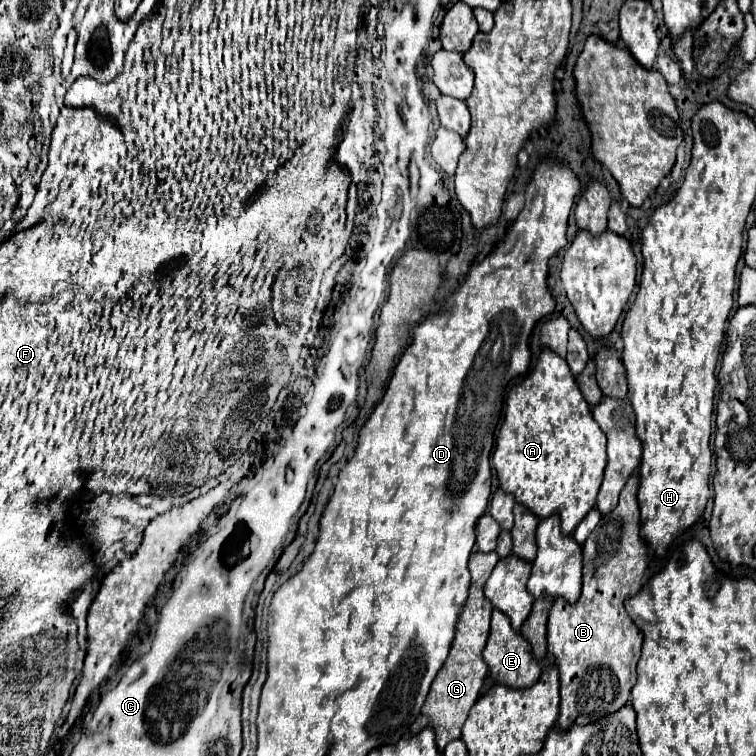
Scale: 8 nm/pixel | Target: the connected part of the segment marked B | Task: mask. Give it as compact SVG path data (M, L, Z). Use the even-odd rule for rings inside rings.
M633 473L625 485L625 489L621 491L621 497L619 497L619 503L617 507L609 513L609 515L603 515L599 525L595 527L595 531L587 537L587 541L583 543L583 593L579 597L577 603L569 604L565 599L557 598L553 602L551 611L549 611L549 623L547 623L547 661L555 661L557 667L559 667L559 681L561 681L561 713L559 713L559 725L563 729L569 729L573 725L587 725L587 723L593 723L593 721L599 721L601 717L609 715L609 713L615 713L617 709L621 709L627 699L629 699L629 693L637 681L637 661L639 661L639 655L641 655L641 645L643 645L643 633L641 629L631 621L631 617L627 615L625 607L623 607L623 599L627 599L629 595L637 593L643 585L643 575L645 575L645 569L647 569L647 563L649 563L649 555L647 555L647 545L641 537L641 517L639 517L639 503L637 503L637 489L639 489L639 477Z

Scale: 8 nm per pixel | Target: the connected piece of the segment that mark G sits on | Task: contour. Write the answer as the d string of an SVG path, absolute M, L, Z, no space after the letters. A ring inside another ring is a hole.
M473 553L469 557L469 571L471 571L471 589L469 589L469 599L465 603L465 611L461 613L461 619L457 623L457 637L451 647L449 663L441 669L441 675L431 685L431 691L427 695L427 701L421 709L421 715L417 719L417 725L421 727L433 727L437 735L437 747L443 751L445 745L457 737L461 737L463 723L467 721L469 709L479 697L483 679L487 675L487 663L483 659L483 649L487 645L487 635L489 635L489 621L491 621L491 601L483 595L485 581L489 579L493 567L497 565L499 557L497 553Z

